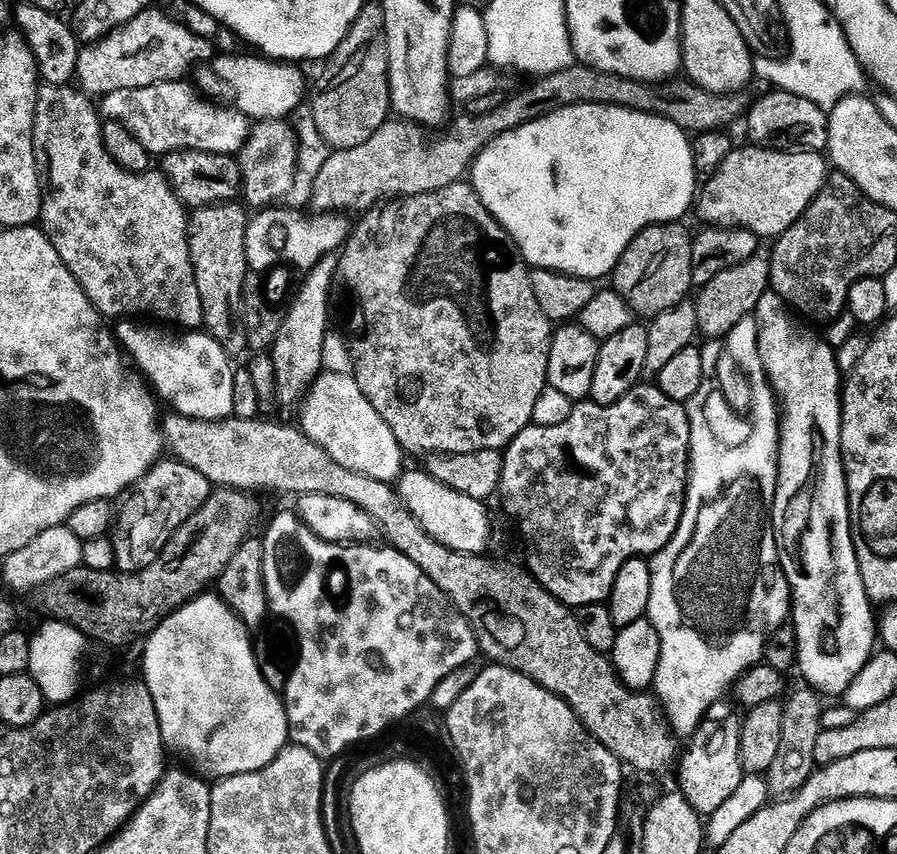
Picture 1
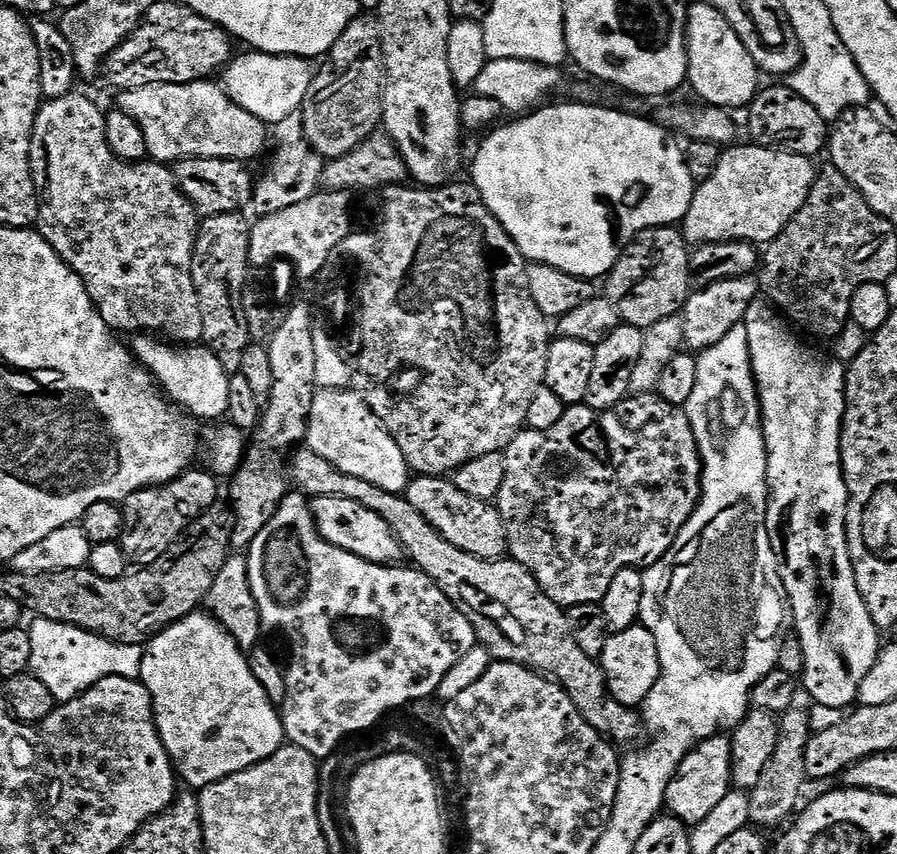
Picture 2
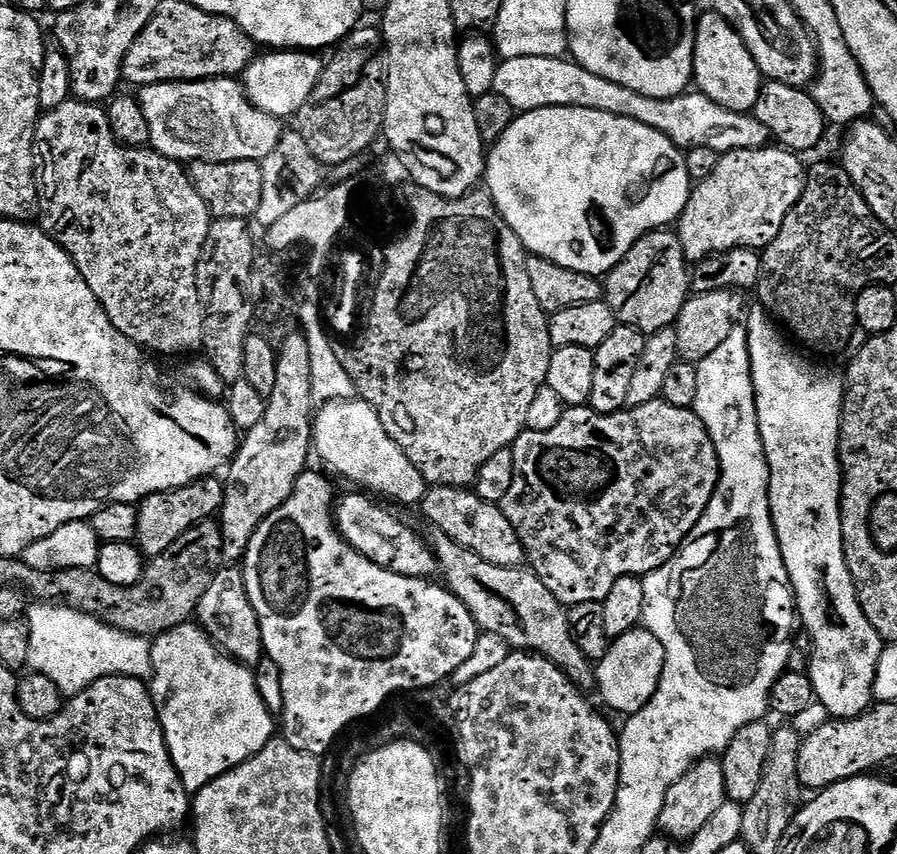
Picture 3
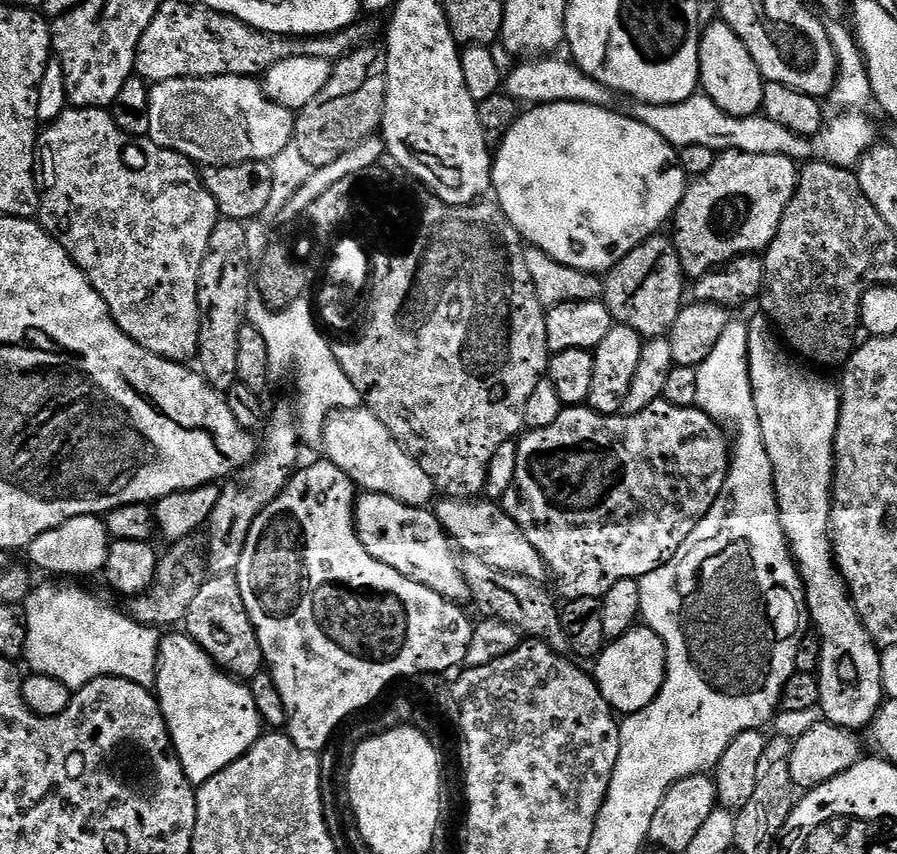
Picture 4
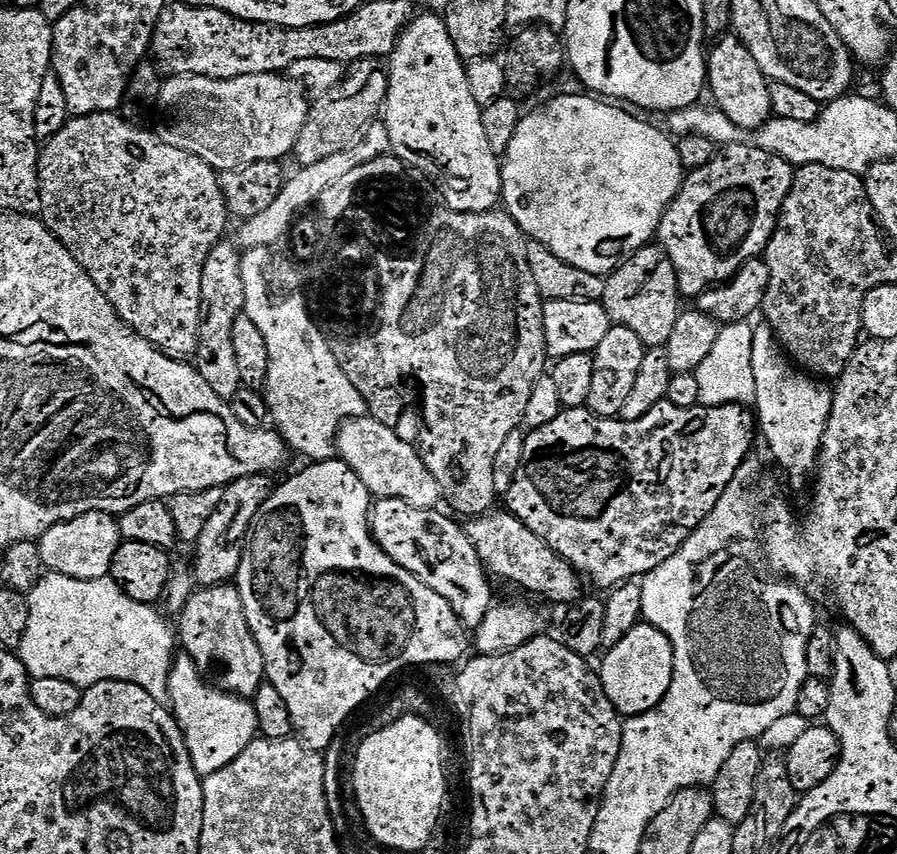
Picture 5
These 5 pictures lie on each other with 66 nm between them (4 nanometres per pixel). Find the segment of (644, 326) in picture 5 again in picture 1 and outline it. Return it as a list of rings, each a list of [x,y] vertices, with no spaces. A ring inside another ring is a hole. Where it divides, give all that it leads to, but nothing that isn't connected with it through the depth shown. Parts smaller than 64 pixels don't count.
[[[680,222],[671,224],[652,224],[644,228],[626,246],[622,258],[616,263],[616,269],[610,274],[611,287],[630,306],[633,317],[651,318],[674,310],[674,306],[689,299],[688,291],[694,288],[692,282],[693,233],[684,229]]]

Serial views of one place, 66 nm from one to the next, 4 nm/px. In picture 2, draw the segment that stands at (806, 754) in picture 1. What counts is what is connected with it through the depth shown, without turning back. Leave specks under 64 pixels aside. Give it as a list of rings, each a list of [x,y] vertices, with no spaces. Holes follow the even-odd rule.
[[[795,706],[779,717],[780,733],[778,746],[774,748],[774,758],[770,758],[770,766],[766,766],[758,786],[749,795],[750,821],[762,830],[778,826],[785,819],[786,822],[797,811],[796,806],[804,792],[804,783],[808,784],[810,780],[806,772],[806,748],[813,730],[809,713],[800,708]]]

